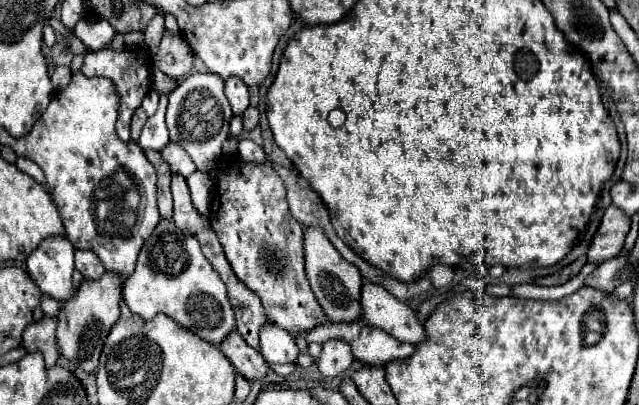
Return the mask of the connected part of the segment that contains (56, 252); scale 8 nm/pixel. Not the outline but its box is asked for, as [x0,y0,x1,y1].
[26,235,76,303]

